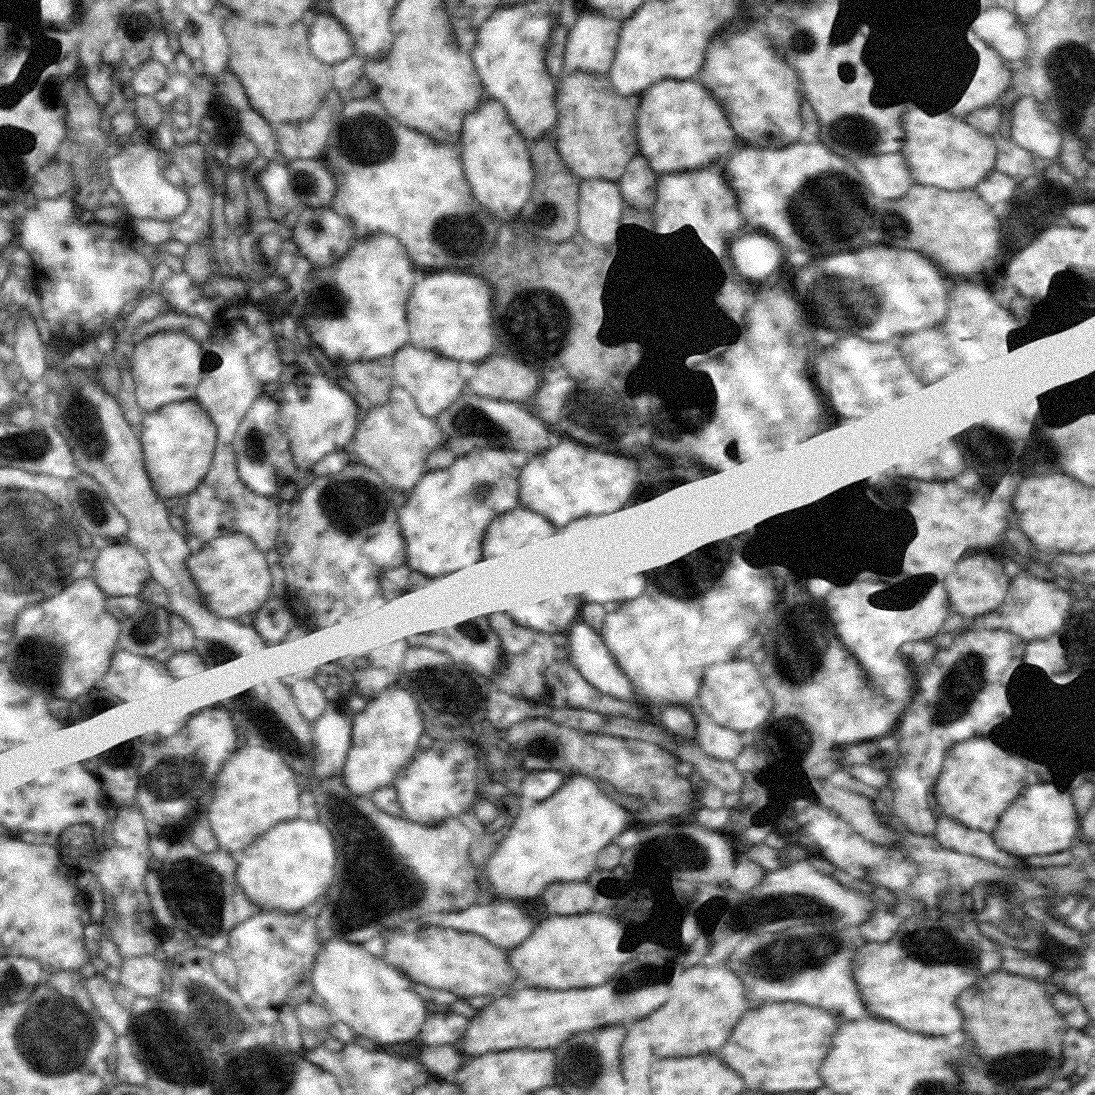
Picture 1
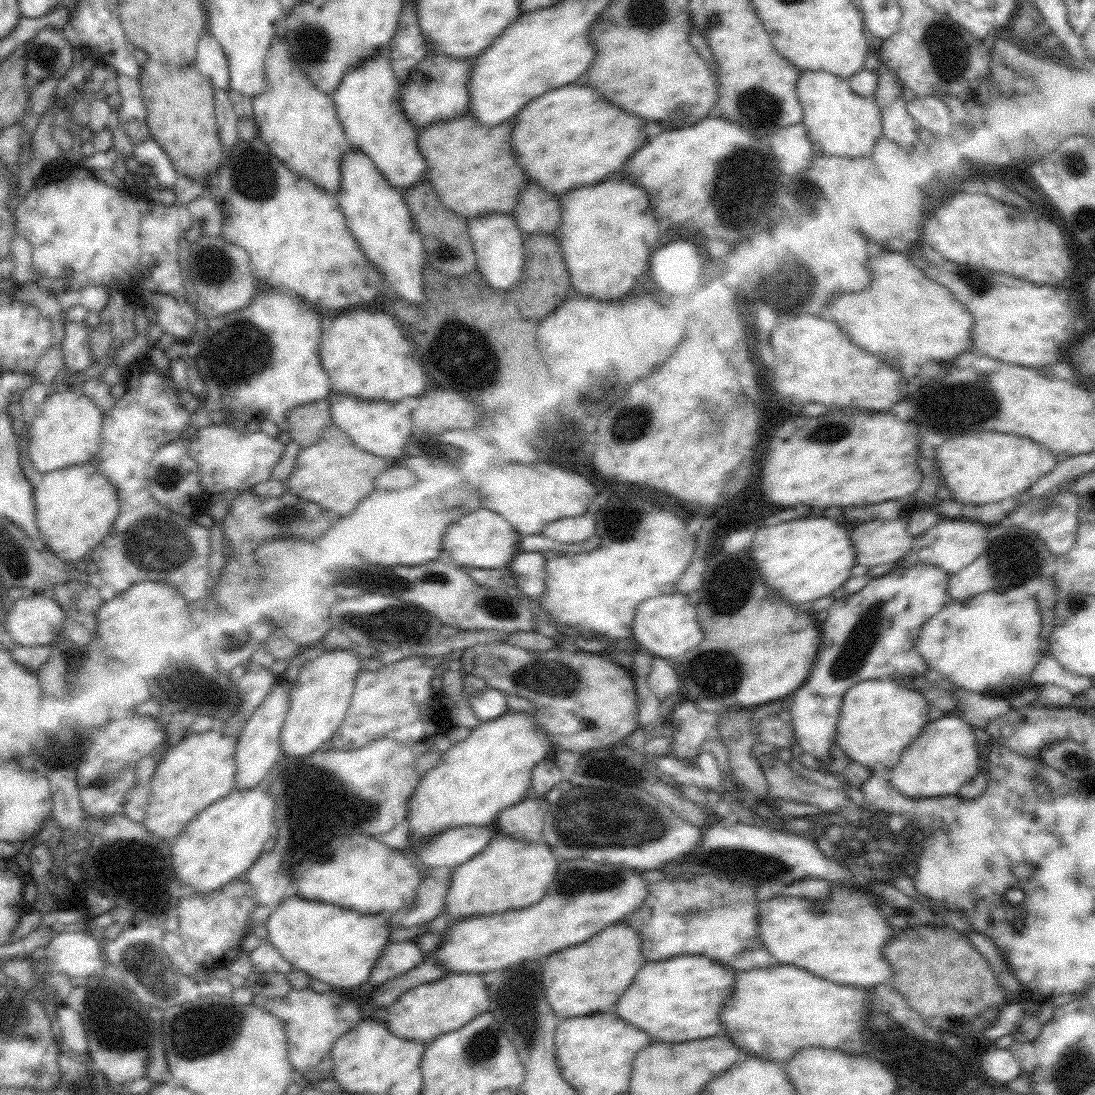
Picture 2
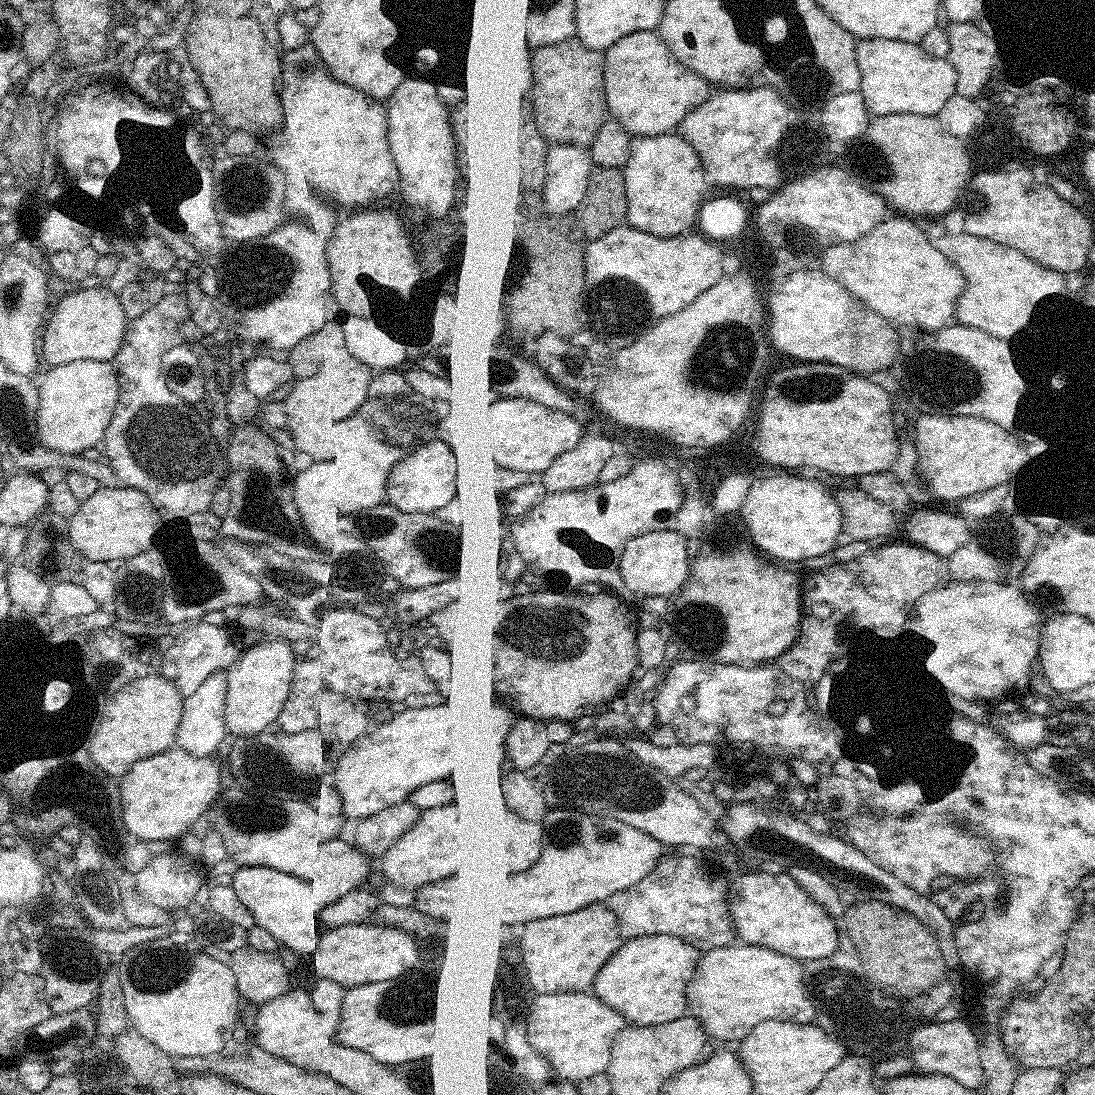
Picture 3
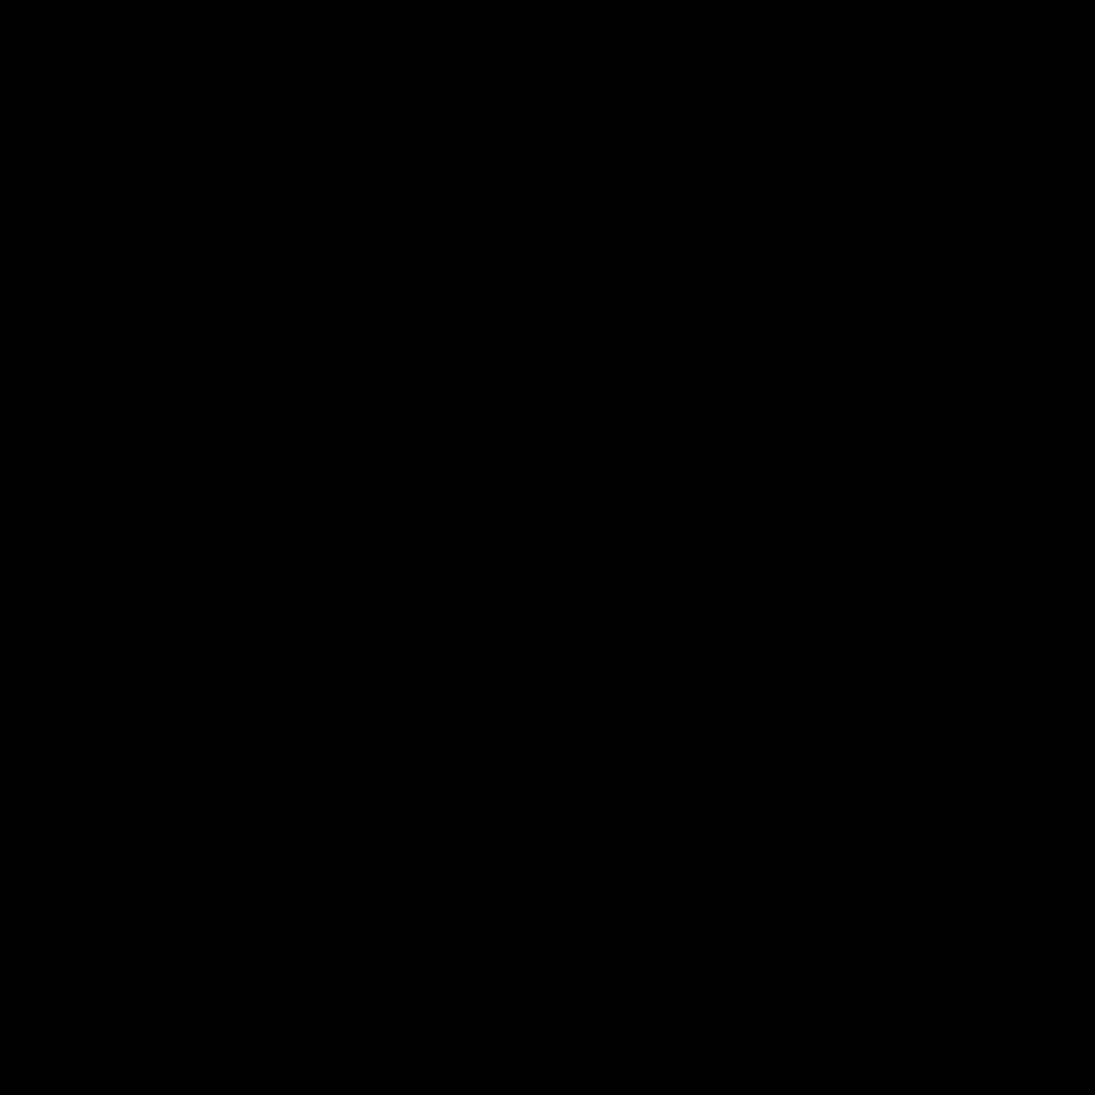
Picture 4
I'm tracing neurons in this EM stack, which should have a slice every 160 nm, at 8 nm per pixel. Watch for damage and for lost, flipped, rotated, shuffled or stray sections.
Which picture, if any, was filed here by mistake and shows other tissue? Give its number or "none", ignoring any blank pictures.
none

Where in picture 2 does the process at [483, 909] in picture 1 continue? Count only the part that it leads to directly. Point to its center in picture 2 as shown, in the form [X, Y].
[455, 848]

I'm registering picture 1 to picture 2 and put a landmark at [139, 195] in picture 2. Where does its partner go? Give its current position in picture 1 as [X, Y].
[230, 161]

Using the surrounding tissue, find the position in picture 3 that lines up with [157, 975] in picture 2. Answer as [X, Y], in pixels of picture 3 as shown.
[110, 909]

